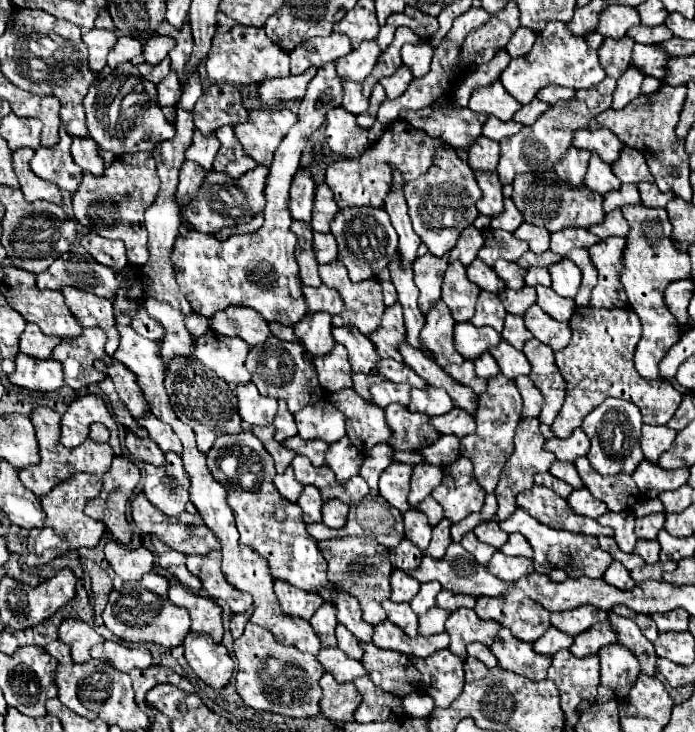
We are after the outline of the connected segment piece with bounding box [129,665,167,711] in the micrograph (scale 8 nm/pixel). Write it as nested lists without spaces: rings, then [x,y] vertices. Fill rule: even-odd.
[[[151,665],[149,669],[133,669],[129,675],[133,681],[133,689],[135,689],[135,701],[139,703],[139,707],[143,707],[143,711],[147,711],[145,695],[155,685],[167,683],[167,667]]]

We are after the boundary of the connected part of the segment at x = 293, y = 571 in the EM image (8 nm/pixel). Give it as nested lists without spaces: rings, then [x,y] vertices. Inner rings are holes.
[[[245,428],[241,433],[245,433],[245,431],[249,431],[249,441],[239,443],[239,446],[247,446],[262,456],[264,479],[261,481],[259,489],[255,489],[255,491],[239,489],[241,493],[235,491],[235,495],[233,493],[229,495],[233,499],[227,499],[229,507],[235,513],[237,529],[245,531],[245,533],[241,533],[241,543],[251,545],[261,557],[267,559],[275,579],[287,581],[287,583],[291,583],[291,585],[295,585],[303,591],[311,591],[311,593],[317,593],[319,587],[331,589],[331,583],[327,581],[327,575],[325,575],[327,561],[323,559],[323,555],[319,551],[317,541],[307,533],[305,523],[303,523],[303,513],[299,511],[299,505],[291,503],[291,501],[287,501],[279,495],[279,491],[275,489],[272,481],[277,474],[274,463],[251,429]]]

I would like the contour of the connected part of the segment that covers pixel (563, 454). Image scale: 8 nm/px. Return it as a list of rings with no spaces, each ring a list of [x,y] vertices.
[[[575,429],[571,437],[567,439],[549,439],[545,441],[545,449],[553,453],[559,461],[575,461],[581,455],[587,455],[589,451],[589,439],[583,429]]]

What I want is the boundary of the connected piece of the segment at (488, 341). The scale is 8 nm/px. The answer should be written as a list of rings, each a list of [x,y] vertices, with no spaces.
[[[469,321],[455,325],[455,349],[465,359],[475,359],[477,355],[485,353],[489,347],[501,341],[501,335],[493,327],[475,327]]]

